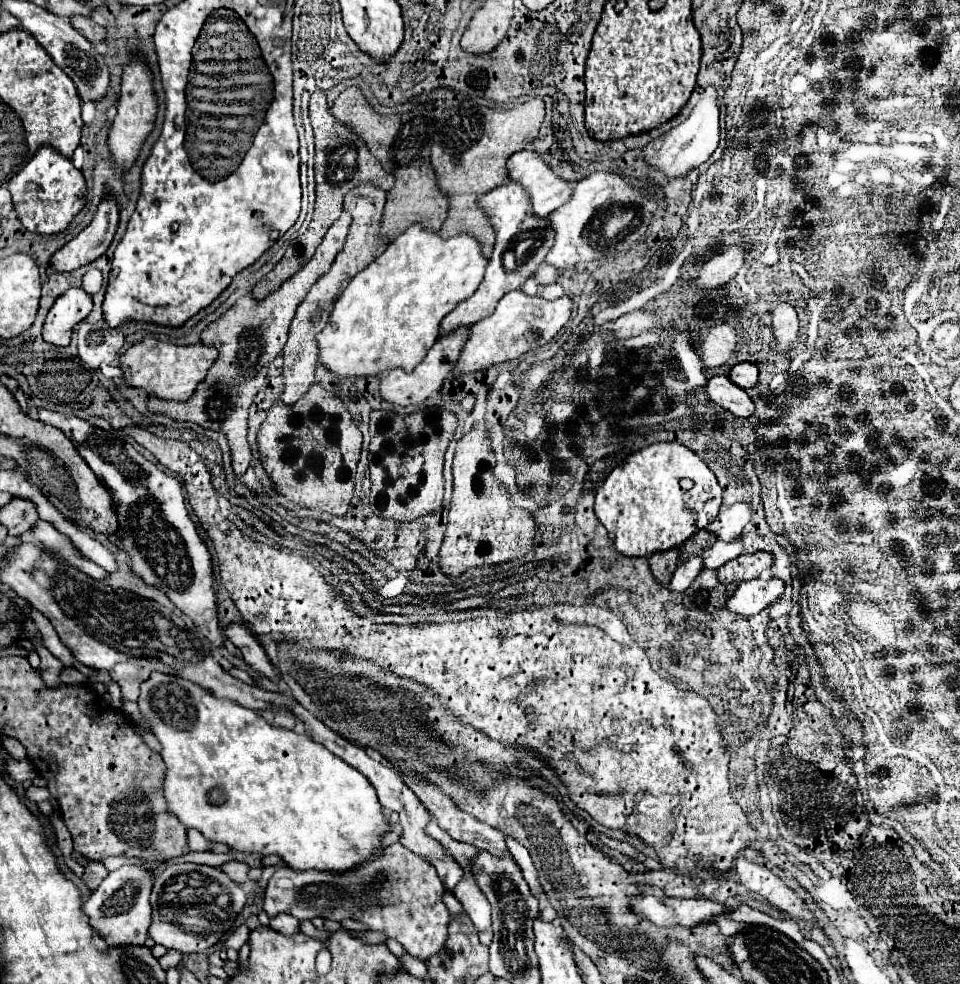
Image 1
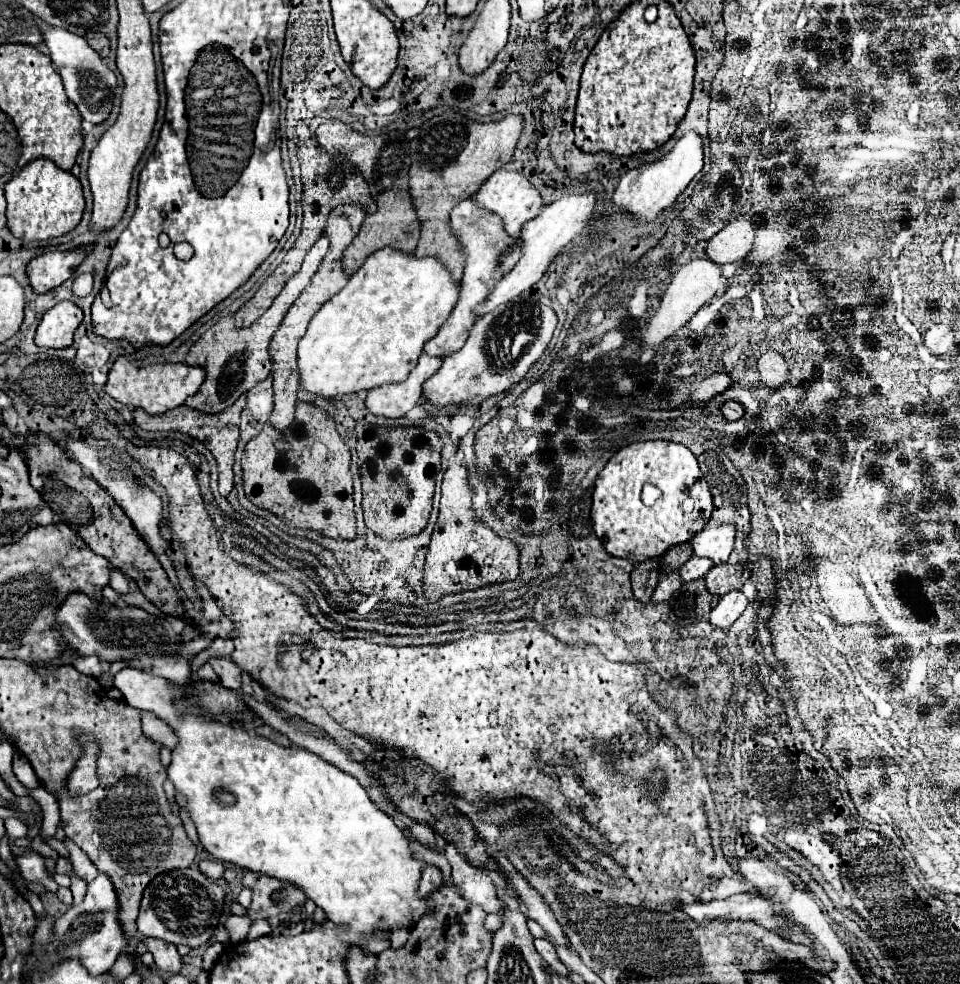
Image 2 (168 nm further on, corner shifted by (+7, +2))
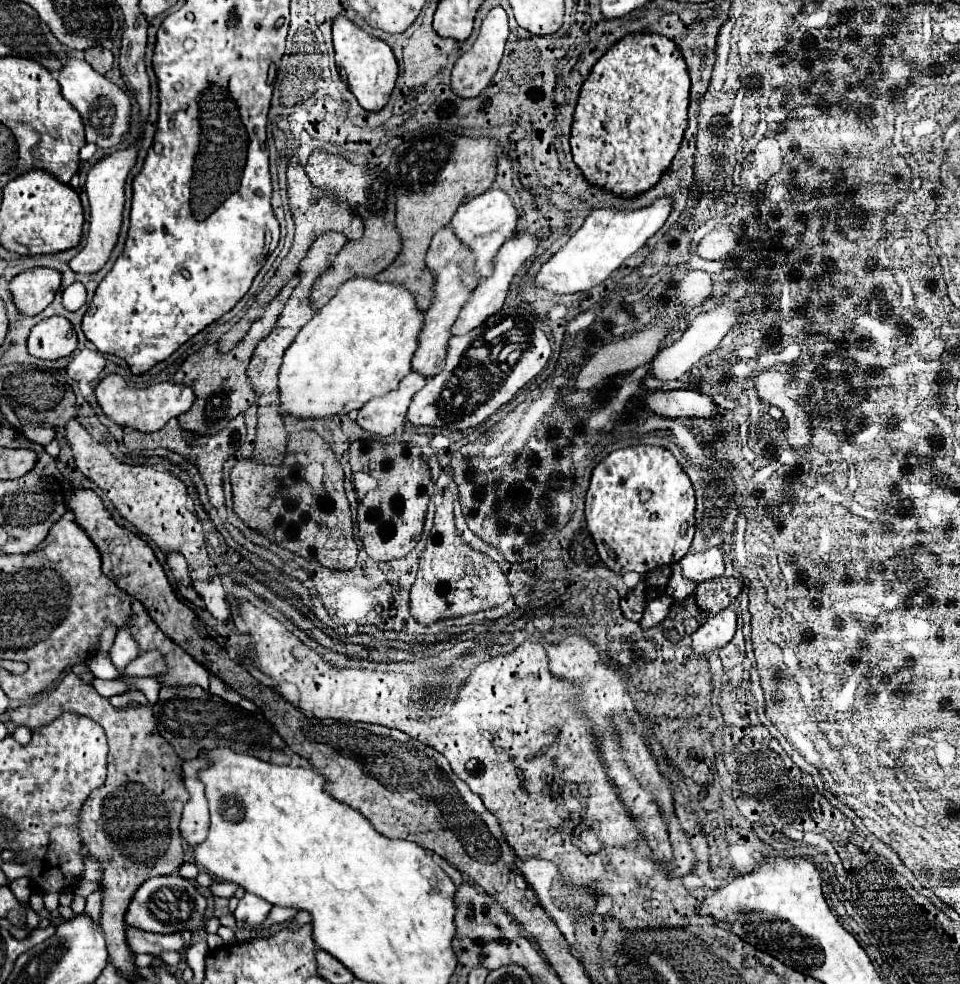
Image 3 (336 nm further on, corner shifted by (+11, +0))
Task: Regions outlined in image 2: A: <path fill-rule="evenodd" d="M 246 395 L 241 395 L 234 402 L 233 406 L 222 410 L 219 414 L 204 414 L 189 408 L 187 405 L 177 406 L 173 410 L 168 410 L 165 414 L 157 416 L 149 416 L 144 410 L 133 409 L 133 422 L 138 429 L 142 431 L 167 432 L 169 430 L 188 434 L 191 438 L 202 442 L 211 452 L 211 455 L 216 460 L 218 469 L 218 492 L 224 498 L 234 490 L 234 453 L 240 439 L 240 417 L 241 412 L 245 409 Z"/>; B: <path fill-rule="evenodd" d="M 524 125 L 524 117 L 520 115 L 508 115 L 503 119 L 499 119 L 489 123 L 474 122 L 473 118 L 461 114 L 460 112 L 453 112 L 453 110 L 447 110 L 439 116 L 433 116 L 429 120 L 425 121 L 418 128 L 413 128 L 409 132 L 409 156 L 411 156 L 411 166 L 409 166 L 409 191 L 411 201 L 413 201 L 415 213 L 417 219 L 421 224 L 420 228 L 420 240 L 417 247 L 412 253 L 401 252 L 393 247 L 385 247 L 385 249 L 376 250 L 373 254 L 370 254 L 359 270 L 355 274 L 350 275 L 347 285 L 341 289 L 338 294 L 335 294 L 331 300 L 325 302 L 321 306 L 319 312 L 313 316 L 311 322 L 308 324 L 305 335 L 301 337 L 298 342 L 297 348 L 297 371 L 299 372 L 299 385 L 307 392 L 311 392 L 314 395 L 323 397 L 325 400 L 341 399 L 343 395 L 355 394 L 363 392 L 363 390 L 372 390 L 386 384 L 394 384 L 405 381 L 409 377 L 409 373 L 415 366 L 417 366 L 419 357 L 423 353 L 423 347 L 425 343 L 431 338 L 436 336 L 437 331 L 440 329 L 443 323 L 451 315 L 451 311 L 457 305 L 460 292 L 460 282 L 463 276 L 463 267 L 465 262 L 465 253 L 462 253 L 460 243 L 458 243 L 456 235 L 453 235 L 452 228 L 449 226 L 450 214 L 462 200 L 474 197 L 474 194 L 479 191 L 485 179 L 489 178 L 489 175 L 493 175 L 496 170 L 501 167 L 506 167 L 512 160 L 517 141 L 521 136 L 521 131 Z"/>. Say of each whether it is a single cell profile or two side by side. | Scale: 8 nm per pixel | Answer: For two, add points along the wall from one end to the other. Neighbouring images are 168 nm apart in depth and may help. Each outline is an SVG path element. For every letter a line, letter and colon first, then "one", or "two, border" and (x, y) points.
A: one
B: two, border (412, 252), (417, 257), (436, 257), (448, 270), (451, 279), (459, 285)

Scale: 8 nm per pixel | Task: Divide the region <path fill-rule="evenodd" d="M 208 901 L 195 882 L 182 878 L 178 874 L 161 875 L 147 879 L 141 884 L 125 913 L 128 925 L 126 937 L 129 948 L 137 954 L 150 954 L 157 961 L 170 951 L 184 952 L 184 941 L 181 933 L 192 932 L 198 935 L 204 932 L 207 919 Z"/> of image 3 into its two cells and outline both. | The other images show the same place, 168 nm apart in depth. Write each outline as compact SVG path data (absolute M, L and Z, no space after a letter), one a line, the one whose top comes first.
M178 874L156 876L141 884L133 896L132 904L129 904L128 912L125 913L125 923L128 927L158 935L177 935L183 932L198 935L197 932L204 932L207 903L207 898L199 892L195 882Z
M128 927L126 937L129 948L134 952L134 955L150 954L156 961L166 952L185 951L181 933L177 935L158 935L157 933Z

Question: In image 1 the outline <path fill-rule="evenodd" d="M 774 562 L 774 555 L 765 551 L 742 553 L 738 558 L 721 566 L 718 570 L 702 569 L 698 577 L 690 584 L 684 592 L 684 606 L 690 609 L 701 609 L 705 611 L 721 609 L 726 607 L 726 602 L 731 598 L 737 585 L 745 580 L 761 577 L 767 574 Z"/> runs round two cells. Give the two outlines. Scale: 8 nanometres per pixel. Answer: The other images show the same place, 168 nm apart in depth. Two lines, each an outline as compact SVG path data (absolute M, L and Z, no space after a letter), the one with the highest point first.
M765 551L742 553L738 558L717 570L720 583L740 585L745 580L767 574L774 562L774 555Z
M705 568L684 592L684 606L705 611L725 608L735 590L733 583L720 583L717 570Z

